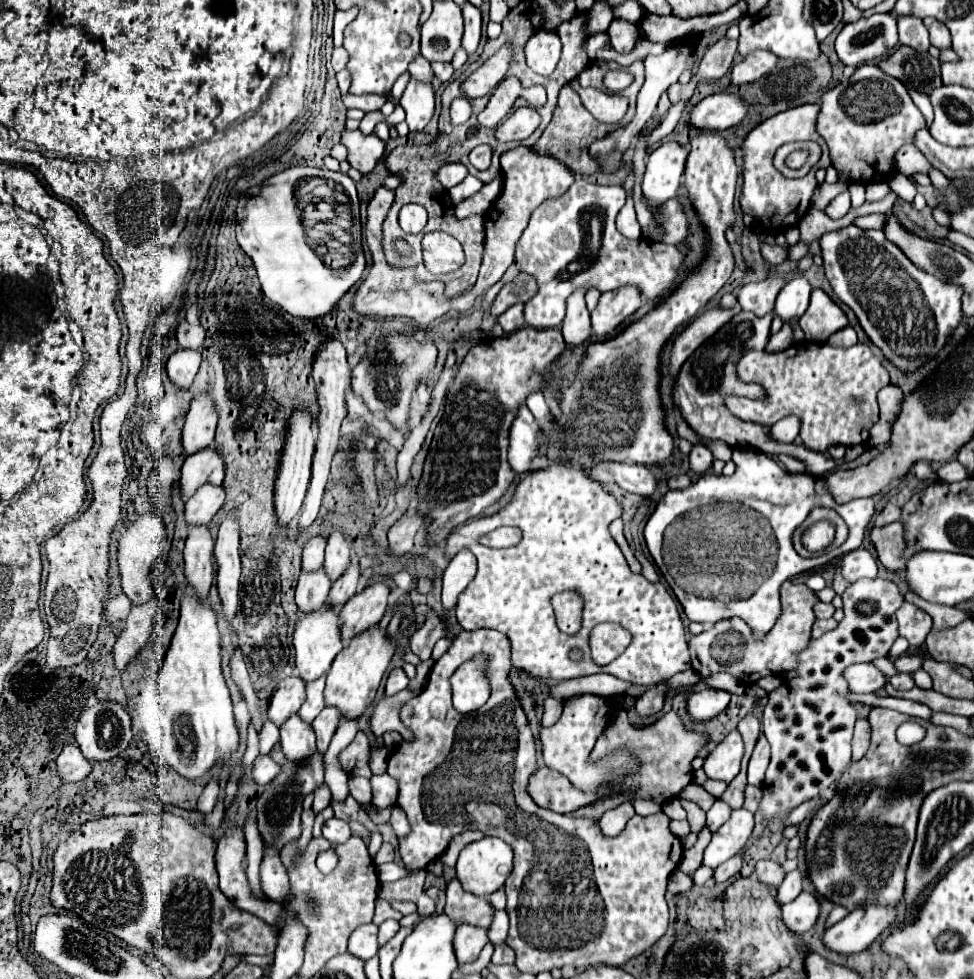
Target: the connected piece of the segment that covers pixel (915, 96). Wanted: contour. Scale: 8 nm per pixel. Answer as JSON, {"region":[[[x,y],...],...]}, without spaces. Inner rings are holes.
{"region":[[[910,90],[910,96],[914,100],[914,104],[922,110],[924,118],[926,118],[926,124],[930,126],[932,124],[932,118],[934,118],[934,110],[932,110],[932,104],[930,104],[930,98],[926,94],[920,94],[916,90]]]}

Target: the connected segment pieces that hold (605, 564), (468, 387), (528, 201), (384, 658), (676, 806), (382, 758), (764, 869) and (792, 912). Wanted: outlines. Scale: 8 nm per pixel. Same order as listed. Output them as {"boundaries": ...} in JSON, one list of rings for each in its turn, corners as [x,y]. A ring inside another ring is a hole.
{"boundaries":[[[[556,464],[550,466],[548,470],[538,470],[532,476],[526,476],[518,484],[512,502],[504,510],[500,510],[494,516],[476,518],[464,524],[462,528],[458,528],[448,538],[448,546],[446,546],[448,556],[454,556],[460,548],[470,548],[478,558],[478,574],[458,598],[456,618],[460,626],[464,630],[494,628],[508,634],[512,642],[512,662],[516,664],[516,668],[526,670],[532,676],[544,680],[570,680],[578,676],[606,672],[620,680],[648,686],[690,668],[690,654],[684,636],[684,626],[678,616],[674,598],[660,582],[648,582],[642,574],[634,574],[628,568],[626,558],[622,556],[620,548],[616,546],[614,538],[608,532],[608,524],[620,514],[622,514],[622,506],[612,496],[608,496],[598,482],[578,472],[574,466]],[[498,526],[518,526],[522,530],[522,542],[506,550],[494,550],[478,544],[476,538],[480,534],[490,532],[492,528]],[[566,590],[580,594],[584,600],[582,628],[578,634],[564,634],[556,628],[555,614],[551,605],[552,594],[566,592]],[[600,622],[618,622],[632,634],[632,642],[626,648],[626,654],[620,654],[608,666],[596,666],[590,660],[588,634]],[[576,648],[582,652],[582,660],[570,658],[570,652]]],[[[532,326],[470,348],[466,354],[466,364],[460,364],[460,372],[448,390],[446,412],[434,432],[430,452],[424,462],[424,474],[418,484],[418,510],[434,518],[430,528],[432,540],[442,540],[452,528],[480,516],[512,486],[516,476],[512,466],[508,466],[508,430],[516,418],[516,410],[526,404],[526,398],[532,392],[542,392],[548,386],[544,376],[548,374],[550,366],[560,360],[564,350],[566,344],[558,328],[536,330]]],[[[516,146],[514,150],[508,150],[500,156],[500,166],[504,173],[502,192],[496,198],[498,202],[484,214],[486,222],[486,240],[484,240],[484,256],[478,274],[478,280],[474,284],[474,292],[478,297],[482,296],[492,284],[496,284],[502,274],[508,270],[508,266],[514,262],[514,246],[518,238],[522,236],[528,218],[532,210],[550,196],[558,196],[570,188],[574,182],[574,172],[560,164],[560,160],[552,158],[550,154],[540,154],[530,146]],[[536,194],[536,198],[534,198]]],[[[374,626],[356,635],[348,647],[344,648],[332,662],[332,668],[326,676],[324,698],[326,698],[326,706],[338,708],[344,718],[358,718],[372,704],[376,690],[380,686],[380,680],[394,656],[396,644],[386,630],[380,630],[378,626]]],[[[678,798],[666,802],[666,804],[662,806],[662,810],[668,814],[668,818],[676,818],[676,820],[684,820],[684,818],[686,818],[686,812],[684,812],[684,808],[680,806]]],[[[386,746],[372,748],[372,754],[370,754],[370,770],[372,770],[372,774],[384,774],[386,772],[388,754],[390,754],[390,750]]],[[[760,860],[756,864],[756,874],[758,874],[758,878],[762,882],[772,884],[772,886],[780,886],[784,876],[786,876],[784,868],[778,862],[774,862],[774,860]]],[[[802,892],[796,900],[782,906],[782,920],[796,934],[814,928],[818,914],[820,914],[820,900],[812,892]]]]}

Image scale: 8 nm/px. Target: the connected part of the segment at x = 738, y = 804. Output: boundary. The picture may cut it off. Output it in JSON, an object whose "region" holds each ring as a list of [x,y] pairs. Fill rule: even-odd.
{"region":[[[738,774],[726,788],[726,792],[720,796],[722,802],[728,802],[732,808],[742,808],[744,804],[744,786],[746,786],[746,774]]]}

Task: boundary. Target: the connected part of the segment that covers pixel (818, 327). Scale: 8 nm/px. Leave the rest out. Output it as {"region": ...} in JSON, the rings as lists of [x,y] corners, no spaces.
{"region":[[[822,288],[812,290],[810,306],[800,318],[800,328],[808,342],[826,342],[832,334],[848,326],[846,314],[830,300]]]}

